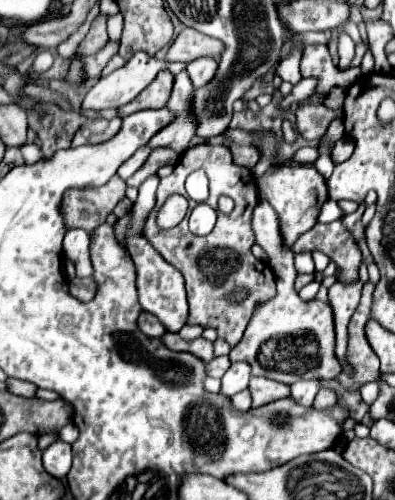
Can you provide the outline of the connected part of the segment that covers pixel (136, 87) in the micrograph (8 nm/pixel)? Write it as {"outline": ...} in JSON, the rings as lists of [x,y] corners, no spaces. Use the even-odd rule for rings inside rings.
{"outline":[[[136,52],[122,68],[114,70],[112,74],[100,78],[92,88],[90,92],[86,94],[84,102],[82,102],[82,108],[88,108],[88,110],[102,110],[102,108],[120,108],[124,104],[128,104],[130,100],[134,100],[146,86],[150,86],[150,82],[158,76],[158,72],[162,70],[170,70],[172,74],[177,74],[178,72],[185,69],[187,64],[181,62],[162,62],[154,56],[148,56],[146,52]]]}

